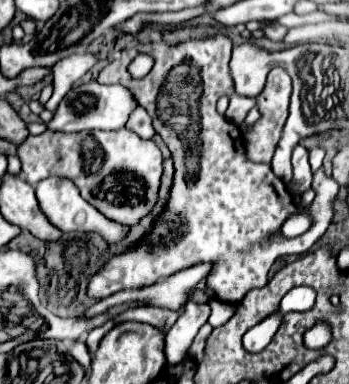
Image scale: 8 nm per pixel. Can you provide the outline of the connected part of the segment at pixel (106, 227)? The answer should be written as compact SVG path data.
M47 178L41 180L37 184L37 200L39 200L39 208L43 210L43 214L47 216L47 220L57 226L61 232L99 232L109 244L115 244L123 238L123 234L127 232L127 226L121 226L113 220L107 220L99 210L95 210L87 200L81 198L77 186L67 180L67 178Z

